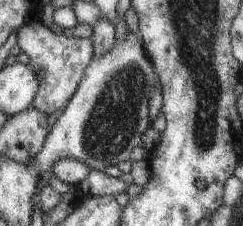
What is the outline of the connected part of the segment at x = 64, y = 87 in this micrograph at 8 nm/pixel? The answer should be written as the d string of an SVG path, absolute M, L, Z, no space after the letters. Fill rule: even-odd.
M30 21L23 25L17 31L17 35L21 52L29 57L27 65L33 67L33 71L37 73L37 81L39 81L39 89L32 106L37 111L41 111L45 117L50 117L56 111L65 109L78 89L85 75L85 67L89 65L93 56L93 43L89 38L57 35L45 27L41 21Z

